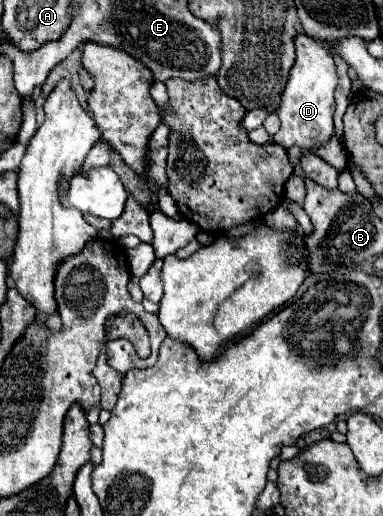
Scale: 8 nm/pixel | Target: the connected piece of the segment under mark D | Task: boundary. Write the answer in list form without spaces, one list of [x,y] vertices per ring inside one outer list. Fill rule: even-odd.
[[[305,34],[295,36],[295,64],[291,68],[289,84],[283,92],[283,100],[279,106],[279,118],[281,118],[281,130],[273,136],[273,140],[285,148],[299,146],[303,150],[323,144],[333,136],[333,112],[335,112],[335,86],[339,82],[335,60],[331,56],[331,50],[317,42],[315,38],[309,38]]]

